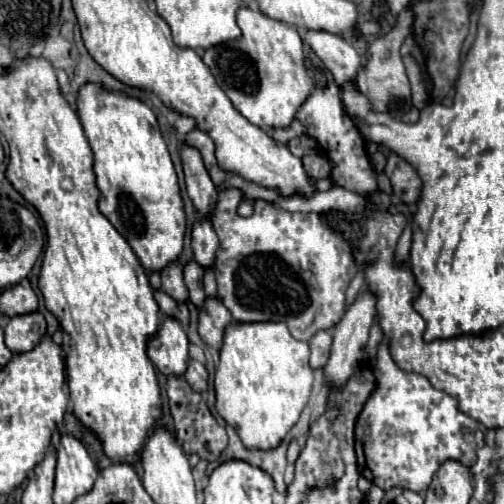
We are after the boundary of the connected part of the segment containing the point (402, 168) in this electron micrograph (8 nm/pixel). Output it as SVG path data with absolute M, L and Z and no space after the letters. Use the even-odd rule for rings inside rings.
M390 153L384 173L388 175L392 189L394 189L394 195L398 199L402 199L404 203L416 203L418 201L422 181L420 181L420 175L414 171L414 167L408 161L398 157L396 153Z

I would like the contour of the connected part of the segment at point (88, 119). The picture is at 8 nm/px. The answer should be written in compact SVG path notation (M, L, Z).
M84 83L78 91L78 115L88 137L88 143L94 153L92 171L96 175L96 187L100 189L98 209L106 215L106 219L116 227L116 231L128 241L140 263L146 271L160 271L170 261L176 261L182 253L182 239L186 229L184 205L180 199L176 171L162 139L162 133L156 123L156 115L152 109L124 91L108 91L100 83Z

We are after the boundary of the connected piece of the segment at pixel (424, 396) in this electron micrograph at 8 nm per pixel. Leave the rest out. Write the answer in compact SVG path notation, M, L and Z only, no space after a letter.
M382 341L378 345L374 375L378 381L376 391L368 399L368 405L364 405L364 409L358 417L358 423L356 423L358 469L370 483L382 487L384 491L390 491L392 487L400 487L400 489L410 489L416 493L426 493L436 469L444 461L458 459L460 463L464 463L468 467L474 465L478 449L484 447L484 431L478 421L474 421L472 417L464 415L458 409L458 403L454 397L450 397L448 393L444 393L440 389L434 389L424 375L402 371L394 363L386 341Z

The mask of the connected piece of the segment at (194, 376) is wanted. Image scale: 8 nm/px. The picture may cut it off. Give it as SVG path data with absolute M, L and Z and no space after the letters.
M190 359L188 369L186 369L186 373L184 373L184 379L186 379L196 391L206 391L208 373L206 373L206 367L204 367L200 361Z

